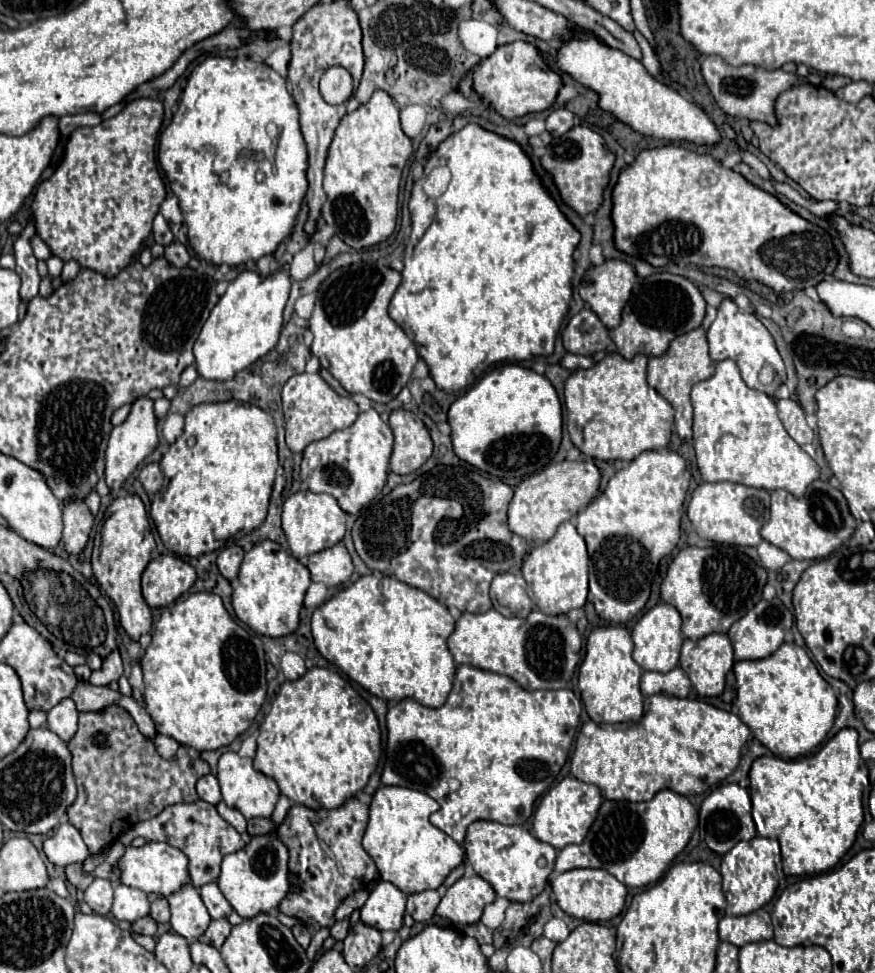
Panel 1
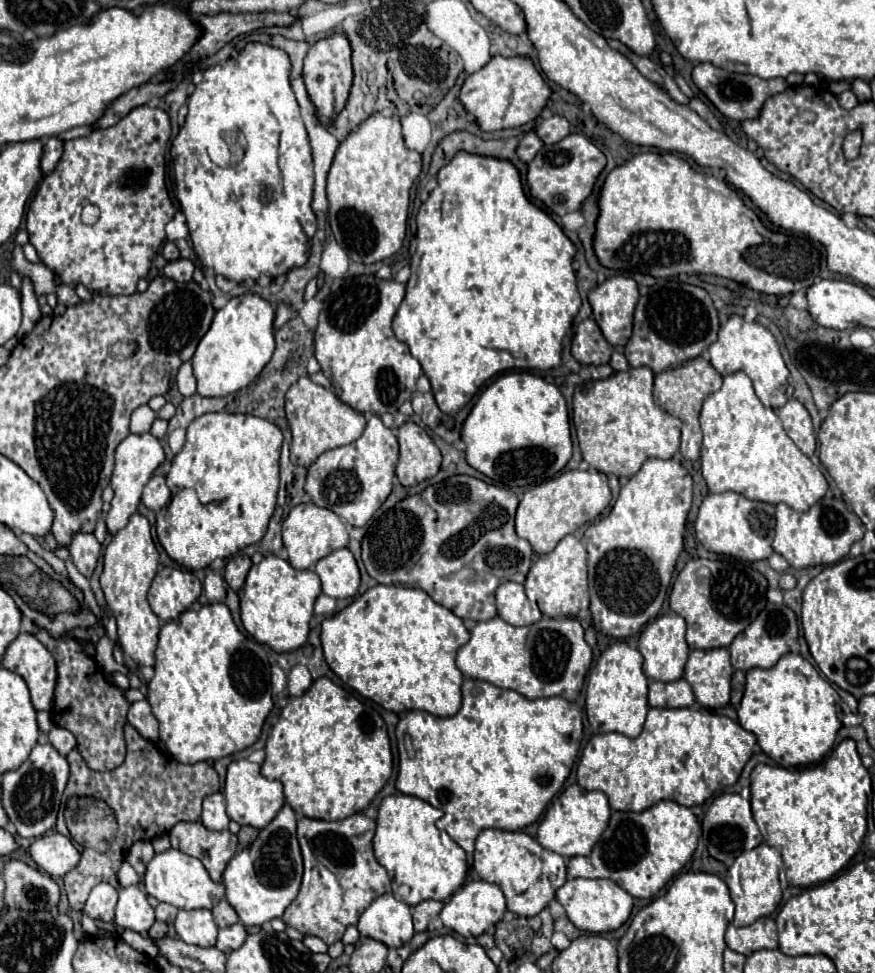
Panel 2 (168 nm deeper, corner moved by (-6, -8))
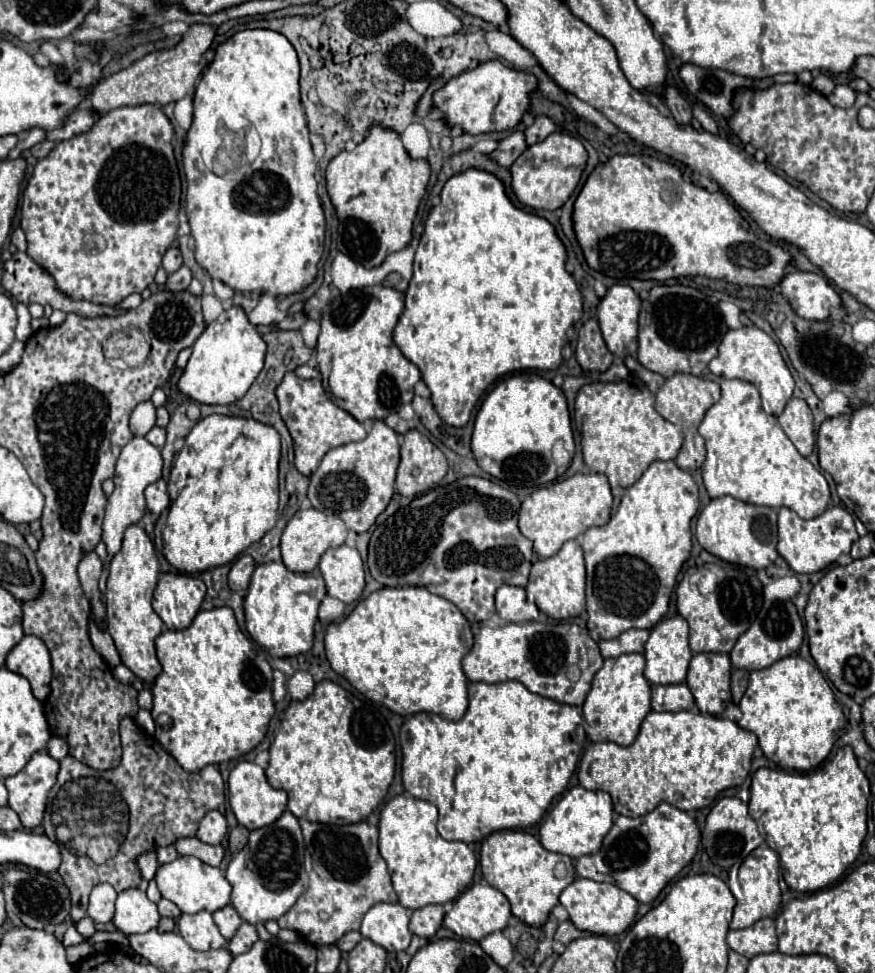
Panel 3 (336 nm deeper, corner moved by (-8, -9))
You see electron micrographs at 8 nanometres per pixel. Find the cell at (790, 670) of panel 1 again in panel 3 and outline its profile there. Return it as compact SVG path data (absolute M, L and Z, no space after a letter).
M790 655L790 657L776 661L774 665L766 667L766 669L752 671L748 689L740 701L740 711L742 711L742 719L738 721L738 725L742 729L756 733L764 755L786 771L812 771L812 769L816 769L832 751L832 747L838 739L838 731L846 723L846 717L844 717L840 705L836 703L834 691L830 689L828 681L820 673L820 669L810 665L808 661L804 661L800 655Z

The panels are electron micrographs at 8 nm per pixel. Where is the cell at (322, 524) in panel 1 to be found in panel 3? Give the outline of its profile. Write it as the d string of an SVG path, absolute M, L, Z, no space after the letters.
M314 507L310 509L300 509L294 513L294 517L288 521L284 533L282 533L282 561L290 571L296 573L308 573L314 571L318 567L318 561L322 557L322 553L330 547L340 547L346 543L348 537L348 527L344 525L344 521L336 515L326 515Z

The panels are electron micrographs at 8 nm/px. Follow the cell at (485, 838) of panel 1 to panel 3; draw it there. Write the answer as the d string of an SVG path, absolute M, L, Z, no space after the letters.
M518 829L496 831L482 841L480 869L484 879L508 897L512 915L534 927L546 921L562 889L576 877L570 857L546 851L534 835Z

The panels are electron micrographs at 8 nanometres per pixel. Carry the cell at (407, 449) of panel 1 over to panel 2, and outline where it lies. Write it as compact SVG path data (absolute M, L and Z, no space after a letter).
M408 420L398 430L398 442L400 460L396 466L396 476L402 486L410 488L438 474L442 456L424 428Z

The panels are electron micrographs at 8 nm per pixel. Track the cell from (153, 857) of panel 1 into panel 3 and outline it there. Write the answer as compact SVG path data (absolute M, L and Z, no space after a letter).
M176 857L172 863L164 863L156 871L156 883L164 899L176 903L182 913L198 913L198 911L218 911L230 903L232 887L226 881L224 873L218 867L210 867L202 863L198 857Z

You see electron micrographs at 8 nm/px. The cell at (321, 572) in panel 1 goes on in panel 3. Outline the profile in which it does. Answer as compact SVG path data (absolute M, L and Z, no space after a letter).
M342 545L328 549L320 559L320 573L330 597L352 603L364 589L364 563L354 547Z

